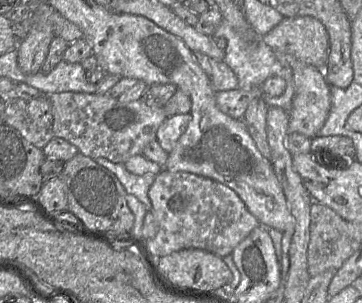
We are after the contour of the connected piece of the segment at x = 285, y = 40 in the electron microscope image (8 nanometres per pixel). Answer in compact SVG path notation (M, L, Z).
M284 17L263 40L275 52L293 55L306 64L324 69L329 37L323 23L314 17Z

